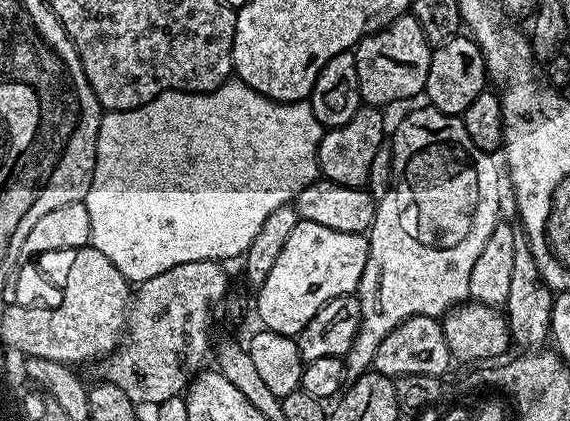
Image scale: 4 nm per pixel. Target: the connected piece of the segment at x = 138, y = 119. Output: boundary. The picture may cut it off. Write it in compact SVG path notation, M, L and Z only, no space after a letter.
M238 79L227 80L221 88L211 93L168 91L136 109L104 112L99 118L93 179L85 198L91 227L90 248L101 251L101 255L105 255L105 259L109 259L109 263L113 263L113 267L117 267L117 271L121 271L121 275L125 275L131 283L153 279L153 275L161 275L161 271L169 271L169 267L177 267L177 263L227 263L230 257L242 258L257 231L261 231L261 223L265 223L277 207L294 202L297 194L320 176L319 144L324 132L325 126L315 118L307 101L274 101Z

